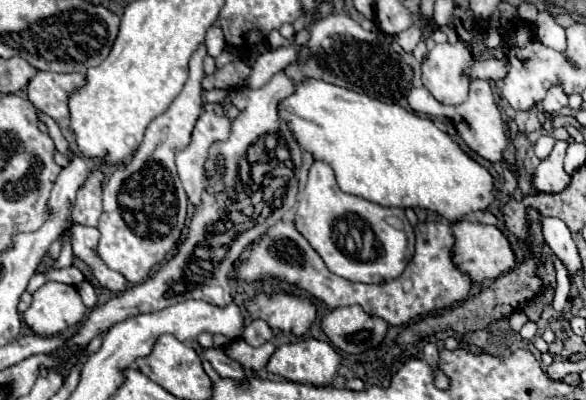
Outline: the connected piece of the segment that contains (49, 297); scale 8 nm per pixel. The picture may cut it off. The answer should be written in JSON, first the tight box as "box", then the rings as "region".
{"box":[23,281,87,335],"region":[[[47,281],[33,293],[33,303],[23,313],[23,319],[37,335],[59,335],[79,325],[85,313],[87,307],[73,285]]]}

